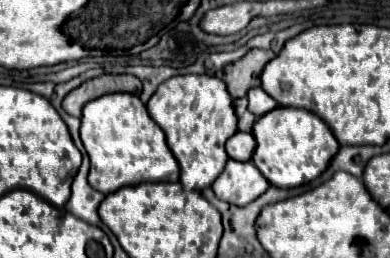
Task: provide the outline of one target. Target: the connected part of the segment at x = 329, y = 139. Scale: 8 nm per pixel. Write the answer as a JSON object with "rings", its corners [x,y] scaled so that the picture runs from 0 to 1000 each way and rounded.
{"rings":[[[700,419],[690,442],[664,450],[649,488],[659,574],[649,589],[649,636],[710,729],[756,729],[808,698],[869,581],[869,550],[849,496],[813,457],[813,442],[772,419]]]}

